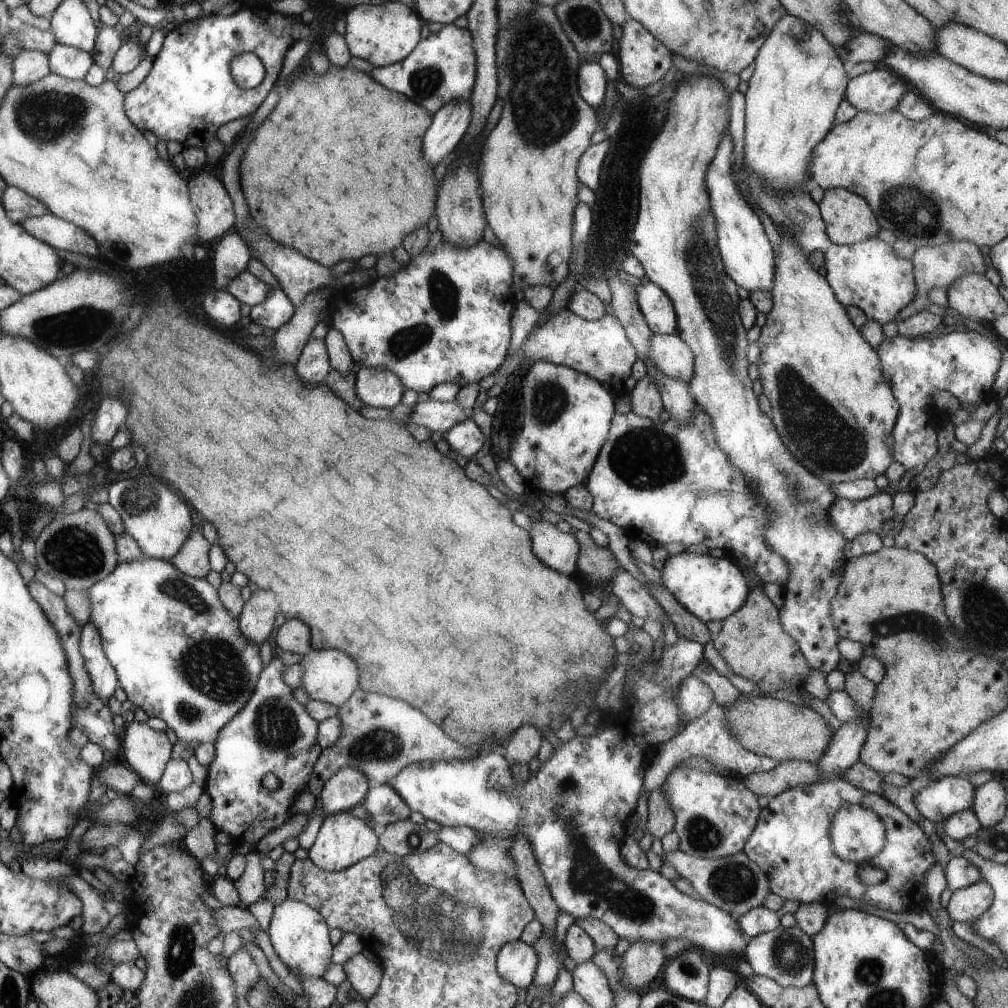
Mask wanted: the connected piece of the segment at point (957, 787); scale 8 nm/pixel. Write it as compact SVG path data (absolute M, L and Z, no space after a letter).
M942 777L919 790L913 801L918 812L937 825L946 817L970 809L975 787L968 777Z

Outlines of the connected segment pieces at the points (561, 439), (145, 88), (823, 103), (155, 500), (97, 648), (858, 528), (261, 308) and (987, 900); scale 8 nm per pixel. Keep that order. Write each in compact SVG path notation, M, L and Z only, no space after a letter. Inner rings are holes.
M547 360L536 361L527 374L519 377L523 384L523 423L517 437L511 440L509 461L525 482L536 490L544 490L547 498L562 496L569 488L587 481L598 453L609 435L611 420L615 415L615 396L597 380Z
M243 5L231 15L213 15L197 17L175 25L168 32L160 52L154 57L153 66L144 81L125 94L125 113L139 129L148 132L156 140L176 140L183 148L202 149L204 152L210 141L216 138L216 130L230 120L252 116L258 106L264 102L272 86L278 81L288 48L294 42L294 19L274 11L270 6ZM240 53L254 53L265 68L264 80L251 89L240 88L232 78L230 61Z
M790 13L783 14L780 20L776 21L770 36L767 36L766 42L756 53L754 72L744 95L744 164L752 168L767 186L783 191L796 187L804 187L810 191L814 186L810 182L812 152L835 125L835 112L845 97L845 88L849 81L847 69L837 50L817 27Z
M142 474L136 478L122 478L107 488L109 503L120 514L126 532L137 540L146 557L169 561L181 550L193 531L192 514L186 502L174 494L154 474Z
M88 621L81 628L81 653L97 695L107 702L118 690L119 678L116 678L117 671L106 656L104 640L94 621Z
M874 493L861 501L837 498L830 505L827 520L847 540L866 533L882 536L885 523L900 518L893 507L893 495Z
M271 288L267 299L253 306L249 316L252 322L264 326L268 333L273 333L284 327L295 313L296 309L289 296L282 289Z
M982 879L969 887L953 891L946 910L952 921L972 924L990 908L992 903L992 887Z

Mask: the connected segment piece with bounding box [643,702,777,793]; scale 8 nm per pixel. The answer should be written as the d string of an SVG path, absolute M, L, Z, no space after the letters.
M716 702L706 709L704 714L689 722L681 733L674 735L665 743L659 744L645 769L644 790L651 793L653 790L660 789L671 768L684 763L690 757L708 760L718 769L725 770L725 773L731 773L739 778L752 773L768 772L777 765L777 762L770 757L763 757L742 748L739 738L736 739L731 734L731 728L728 729L725 726L723 708Z

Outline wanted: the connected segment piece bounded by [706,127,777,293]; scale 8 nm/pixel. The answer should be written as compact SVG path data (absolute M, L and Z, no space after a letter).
M727 127L706 173L710 204L717 224L717 245L726 274L738 286L746 288L750 293L754 291L771 292L777 267L776 255L756 212L740 196L739 188L732 175L733 148L734 144Z

